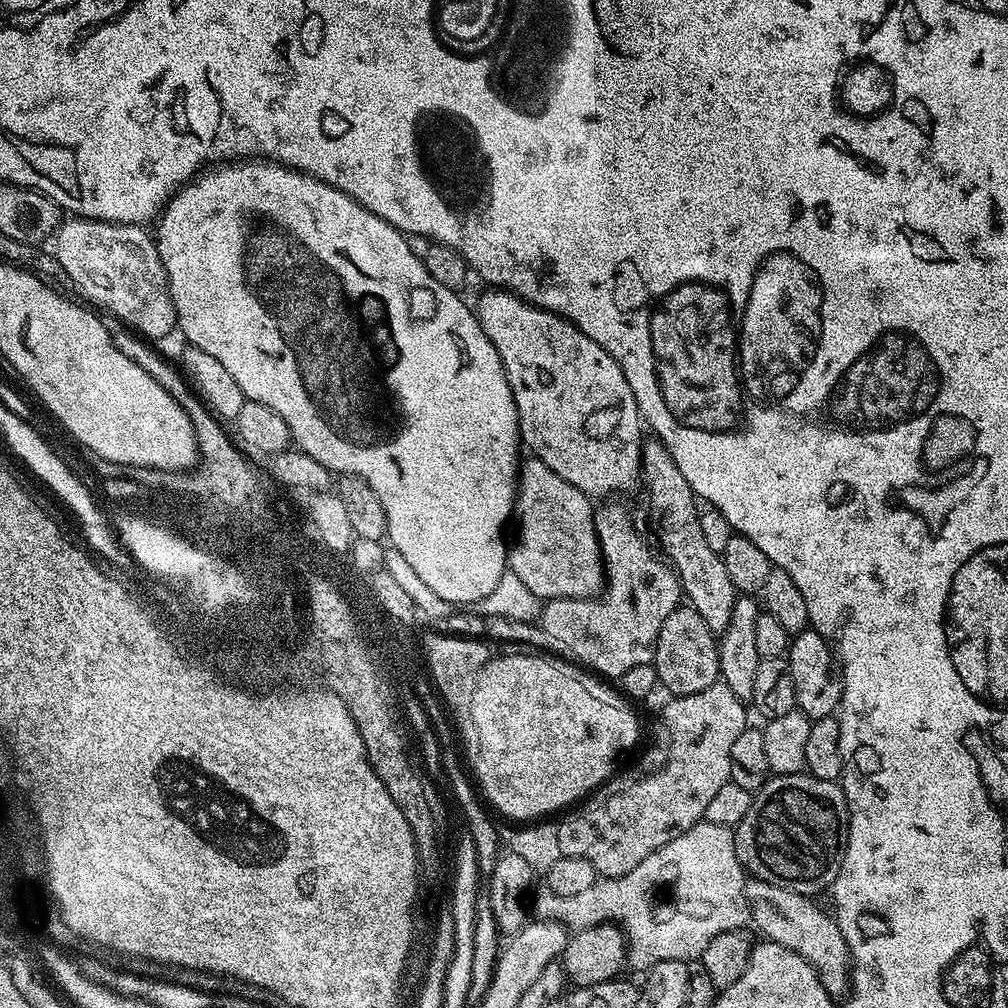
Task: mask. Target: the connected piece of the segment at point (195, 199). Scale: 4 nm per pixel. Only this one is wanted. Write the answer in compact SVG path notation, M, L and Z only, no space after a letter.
M248 158L243 162L224 162L219 166L212 166L201 171L199 175L183 185L176 195L168 201L164 211L158 217L156 226L156 232L154 228L154 239L158 254L162 258L162 266L166 270L168 297L172 299L172 305L176 311L178 332L181 332L188 339L187 343L198 350L206 350L206 354L214 354L214 358L218 358L218 362L222 362L222 366L226 366L226 371L234 377L234 382L238 382L238 386L242 386L247 399L264 403L270 410L280 414L283 422L286 422L286 426L289 427L291 439L299 451L304 452L310 458L314 458L314 462L322 462L322 466L326 466L328 471L333 474L357 476L368 483L370 490L374 490L374 494L378 494L378 502L382 502L382 510L386 510L387 539L392 540L391 547L398 554L402 554L402 558L406 558L406 562L410 562L410 567L418 573L418 578L422 578L422 582L426 582L426 586L430 586L430 590L434 590L434 594L438 594L438 598L448 601L453 606L479 605L480 600L486 598L486 594L490 594L490 590L494 590L498 578L502 578L502 574L506 571L504 523L510 520L514 512L516 485L522 463L522 455L520 456L522 441L517 410L510 394L510 386L506 382L506 370L502 366L502 358L498 358L498 350L494 346L494 342L490 342L490 338L486 338L480 321L476 318L475 311L469 305L467 308L459 300L461 297L457 293L446 290L446 286L442 286L439 282L434 282L434 278L430 278L423 260L419 260L414 254L410 254L405 233L398 231L394 226L390 226L390 222L378 218L378 214L366 210L366 206L362 206L353 196L347 196L342 190L308 175L307 172L288 168L284 164L277 164L267 158Z

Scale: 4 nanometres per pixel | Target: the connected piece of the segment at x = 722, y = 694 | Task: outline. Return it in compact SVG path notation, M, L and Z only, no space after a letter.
M723 682L706 686L706 690L698 690L698 694L672 696L669 701L664 708L664 736L672 747L672 756L664 748L646 753L640 760L641 768L621 771L605 780L579 807L572 810L577 812L569 811L564 814L569 816L561 815L560 822L555 825L562 856L586 858L586 862L594 866L597 877L618 878L622 874L630 874L630 870L634 870L638 862L650 858L654 850L686 834L686 830L704 820L706 806L710 806L714 794L731 781L730 749L734 747L738 734L742 734L742 730L750 724L745 701L740 700L734 690Z

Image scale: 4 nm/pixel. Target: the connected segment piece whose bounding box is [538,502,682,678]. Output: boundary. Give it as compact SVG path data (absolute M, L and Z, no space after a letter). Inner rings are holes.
M612 502L601 503L604 505L594 512L607 587L600 595L586 600L547 601L541 607L538 627L543 639L552 643L553 653L601 677L619 678L634 666L653 663L658 630L662 630L662 622L670 618L672 611L681 607L682 589L672 565L655 551L652 553L647 542L636 533L627 506L608 503Z

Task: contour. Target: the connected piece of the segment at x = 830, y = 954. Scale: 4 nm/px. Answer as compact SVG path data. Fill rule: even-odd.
M756 877L747 879L744 889L753 927L755 924L765 939L806 958L819 974L823 989L833 998L845 997L851 985L851 956L835 917L827 915L815 899L784 887L772 887Z

